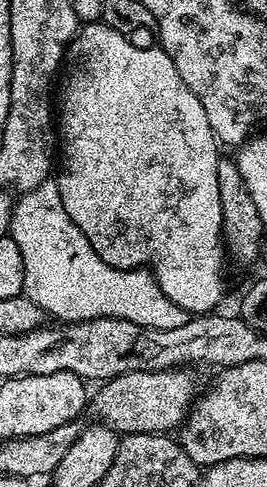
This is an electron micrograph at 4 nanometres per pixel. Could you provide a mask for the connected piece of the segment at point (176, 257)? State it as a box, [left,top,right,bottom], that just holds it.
[56,20,226,316]

